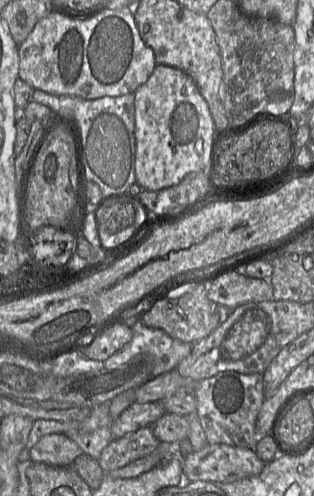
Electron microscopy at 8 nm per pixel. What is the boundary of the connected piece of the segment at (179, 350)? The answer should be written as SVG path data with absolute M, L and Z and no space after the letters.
M141 318L132 327L132 340L122 349L103 361L108 370L119 369L138 354L153 357L154 367L151 378L175 370L193 348L192 343L172 338L165 331L146 326Z

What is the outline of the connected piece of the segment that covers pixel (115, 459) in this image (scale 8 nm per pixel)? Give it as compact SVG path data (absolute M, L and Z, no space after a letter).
M143 427L118 439L112 439L97 461L104 472L109 473L149 455L160 443L151 427Z

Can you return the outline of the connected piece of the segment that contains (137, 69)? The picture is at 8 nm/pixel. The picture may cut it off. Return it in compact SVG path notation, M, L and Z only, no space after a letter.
M131 4L117 10L103 8L81 19L48 12L18 46L18 52L19 78L34 90L87 100L134 93L157 65L152 48L139 34Z

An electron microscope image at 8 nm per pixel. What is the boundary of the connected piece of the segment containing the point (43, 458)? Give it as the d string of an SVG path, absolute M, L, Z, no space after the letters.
M64 434L43 436L31 449L29 457L32 462L51 466L71 466L77 457L82 455L81 448Z

